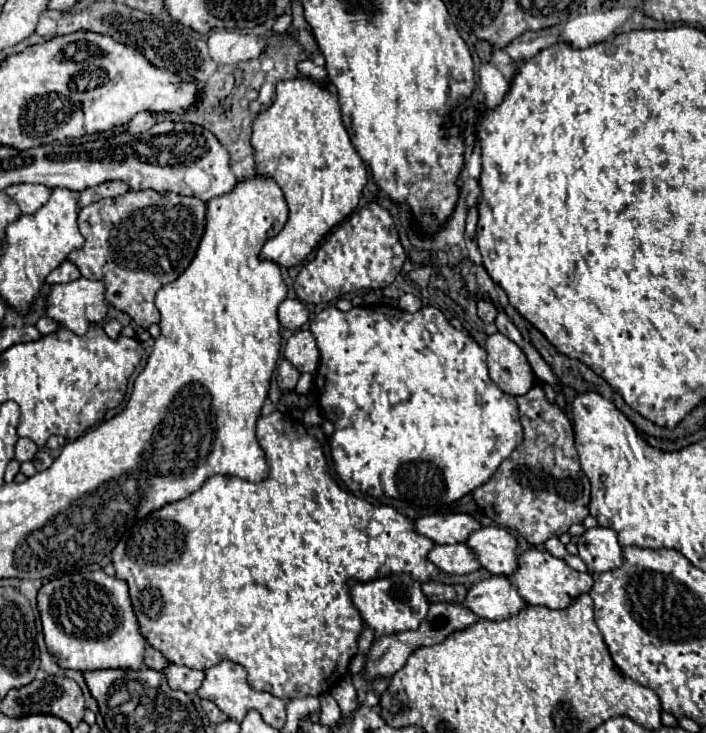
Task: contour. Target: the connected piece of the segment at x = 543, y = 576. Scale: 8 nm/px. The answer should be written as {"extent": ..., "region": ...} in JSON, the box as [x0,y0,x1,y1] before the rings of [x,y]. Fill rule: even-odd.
{"extent":[508,549,592,609],"region":[[[528,549],[518,557],[518,567],[512,575],[508,575],[508,581],[516,587],[518,595],[530,603],[530,605],[544,605],[548,609],[564,609],[578,597],[580,593],[588,593],[592,589],[592,575],[590,573],[578,573],[572,567],[568,567],[564,561],[552,557],[548,551]]]}

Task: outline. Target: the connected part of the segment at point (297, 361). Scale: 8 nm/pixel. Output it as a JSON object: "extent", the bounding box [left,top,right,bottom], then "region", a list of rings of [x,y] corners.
{"extent":[284,329,320,373],"region":[[[308,329],[296,331],[284,349],[284,357],[300,371],[300,373],[314,373],[318,369],[320,353],[316,341]]]}

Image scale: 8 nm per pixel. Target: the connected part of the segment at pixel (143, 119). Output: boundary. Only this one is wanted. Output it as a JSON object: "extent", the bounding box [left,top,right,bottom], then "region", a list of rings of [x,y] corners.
{"extent":[126,111,156,135],"region":[[[142,111],[126,127],[132,135],[140,135],[140,133],[146,133],[148,129],[152,129],[154,123],[156,123],[156,115],[150,113],[150,111]]]}

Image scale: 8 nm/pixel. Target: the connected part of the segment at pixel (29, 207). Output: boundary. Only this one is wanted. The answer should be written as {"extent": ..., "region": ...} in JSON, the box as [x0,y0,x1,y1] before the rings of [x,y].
{"extent":[4,183,50,215],"region":[[[30,183],[10,185],[4,189],[4,193],[20,207],[22,215],[32,215],[50,197],[50,189],[46,189],[44,185],[30,185]]]}

